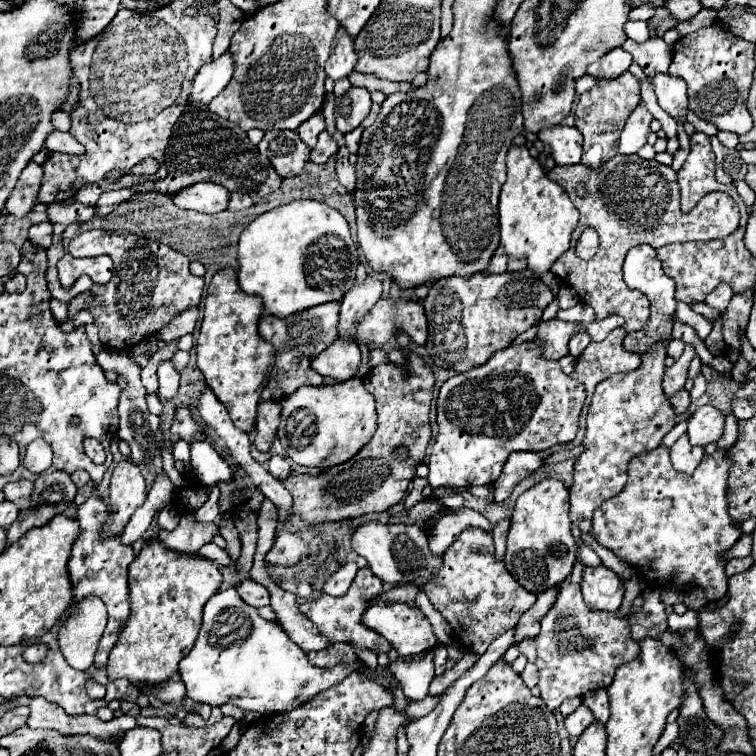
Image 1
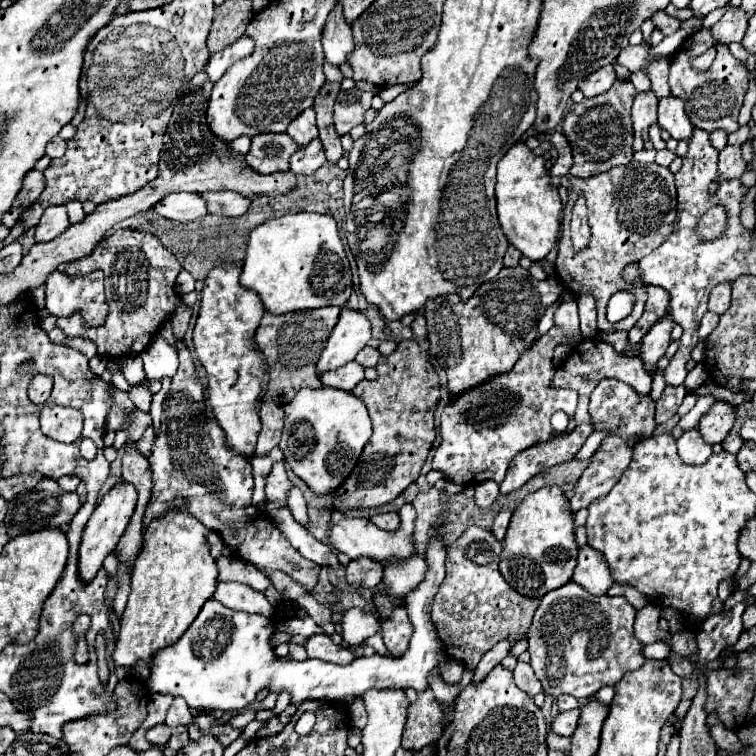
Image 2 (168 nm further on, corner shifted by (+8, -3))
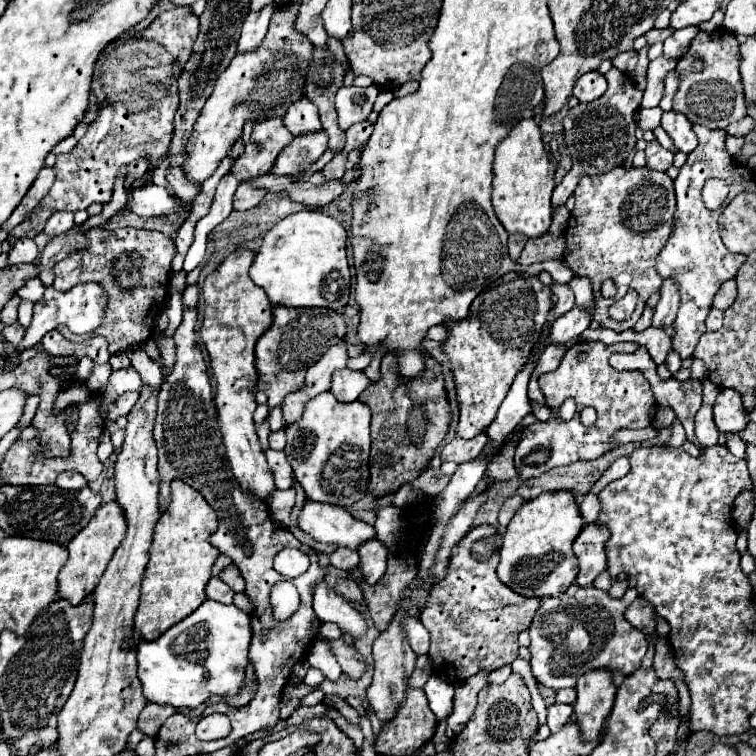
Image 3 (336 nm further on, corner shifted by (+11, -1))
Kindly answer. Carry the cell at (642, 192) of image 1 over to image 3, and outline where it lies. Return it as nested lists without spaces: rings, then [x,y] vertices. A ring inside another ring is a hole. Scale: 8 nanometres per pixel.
[[[623,164],[611,172],[585,176],[579,180],[575,190],[575,208],[565,228],[563,260],[577,276],[585,276],[593,282],[593,294],[597,300],[593,320],[597,320],[603,328],[611,328],[615,332],[631,330],[643,314],[645,300],[653,292],[659,292],[663,278],[653,270],[653,262],[671,234],[673,212],[675,192],[673,182],[665,172],[657,172],[647,166],[637,168]],[[605,280],[613,280],[617,288],[613,298],[601,296],[601,284]],[[629,288],[639,292],[637,308],[629,320],[613,322],[607,316],[607,308],[615,304]]]

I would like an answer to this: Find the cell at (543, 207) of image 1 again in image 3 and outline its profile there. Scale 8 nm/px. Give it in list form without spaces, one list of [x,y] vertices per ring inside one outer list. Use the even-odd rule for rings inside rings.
[[[521,120],[511,134],[497,146],[493,162],[493,208],[509,234],[523,234],[527,240],[537,240],[551,226],[551,194],[555,166],[549,162],[543,148],[539,126],[533,120]]]

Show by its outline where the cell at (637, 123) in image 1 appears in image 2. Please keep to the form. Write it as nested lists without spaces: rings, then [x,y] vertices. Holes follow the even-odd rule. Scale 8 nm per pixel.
[[[648,90],[644,94],[638,94],[632,106],[632,124],[634,124],[634,150],[642,150],[644,140],[642,134],[648,132],[648,126],[656,122],[656,104],[658,96]]]

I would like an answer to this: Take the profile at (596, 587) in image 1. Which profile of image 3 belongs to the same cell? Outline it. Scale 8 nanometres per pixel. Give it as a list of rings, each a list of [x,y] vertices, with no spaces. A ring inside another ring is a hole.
[[[589,524],[581,530],[577,540],[573,542],[573,552],[579,558],[579,574],[577,584],[593,586],[595,578],[607,570],[605,562],[605,538],[609,538],[607,530],[601,530],[597,524]]]

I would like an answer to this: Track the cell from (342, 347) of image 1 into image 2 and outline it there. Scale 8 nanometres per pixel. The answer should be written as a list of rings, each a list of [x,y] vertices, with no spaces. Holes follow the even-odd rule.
[[[350,362],[338,370],[330,370],[330,372],[324,372],[320,376],[320,382],[324,386],[330,386],[330,388],[338,388],[338,390],[346,390],[346,392],[352,392],[352,388],[364,380],[364,368],[356,362]]]

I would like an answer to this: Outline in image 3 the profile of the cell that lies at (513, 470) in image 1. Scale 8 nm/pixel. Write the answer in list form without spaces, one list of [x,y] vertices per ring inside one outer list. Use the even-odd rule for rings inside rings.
[[[579,340],[565,352],[555,372],[539,376],[539,386],[545,394],[547,406],[557,408],[567,396],[571,396],[575,398],[577,408],[593,406],[597,410],[597,422],[591,428],[585,428],[579,422],[579,416],[573,416],[573,420],[569,422],[563,422],[557,416],[551,416],[547,422],[535,422],[527,426],[523,440],[517,444],[517,450],[515,450],[515,468],[523,480],[541,476],[543,472],[555,466],[565,466],[577,460],[593,460],[601,456],[603,452],[613,448],[609,444],[609,438],[617,428],[645,428],[651,424],[647,418],[647,412],[649,412],[649,406],[655,402],[655,398],[653,398],[653,392],[649,396],[649,382],[639,370],[619,372],[611,368],[609,356],[613,354],[613,350],[615,352],[637,350],[637,344],[617,342],[613,346],[607,346],[603,342]]]

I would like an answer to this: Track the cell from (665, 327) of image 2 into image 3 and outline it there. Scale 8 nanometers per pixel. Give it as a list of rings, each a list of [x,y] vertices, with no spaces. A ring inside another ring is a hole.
[[[665,280],[661,286],[661,300],[655,306],[653,312],[653,328],[667,328],[673,324],[677,310],[679,310],[679,294],[677,294],[677,284],[673,284],[673,280]]]

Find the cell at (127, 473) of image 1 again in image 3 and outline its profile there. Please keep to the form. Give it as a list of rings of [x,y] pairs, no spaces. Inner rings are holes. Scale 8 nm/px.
[[[111,500],[101,504],[93,514],[91,522],[73,538],[73,542],[67,544],[69,560],[59,574],[59,596],[67,598],[71,604],[79,604],[89,592],[93,592],[101,574],[105,572],[109,558],[113,556],[117,546],[125,540],[125,534],[127,534],[127,518],[119,502]]]

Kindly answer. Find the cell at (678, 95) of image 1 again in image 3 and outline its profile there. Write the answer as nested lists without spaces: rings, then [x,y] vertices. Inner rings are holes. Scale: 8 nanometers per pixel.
[[[669,110],[669,112],[663,112],[663,118],[661,118],[661,128],[669,134],[669,138],[675,142],[675,150],[681,150],[685,154],[693,152],[695,146],[697,146],[697,136],[691,128],[691,122],[681,116],[679,112],[675,110]]]

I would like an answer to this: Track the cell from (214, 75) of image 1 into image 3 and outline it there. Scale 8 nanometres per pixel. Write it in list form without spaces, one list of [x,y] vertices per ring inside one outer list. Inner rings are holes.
[[[275,4],[265,6],[259,12],[251,12],[241,28],[239,40],[237,40],[237,52],[253,52],[259,48],[259,44],[263,42],[265,34],[267,34],[267,26],[269,26],[269,18],[275,10]]]

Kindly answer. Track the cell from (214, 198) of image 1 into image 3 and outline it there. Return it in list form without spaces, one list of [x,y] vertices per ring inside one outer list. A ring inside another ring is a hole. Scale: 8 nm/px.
[[[155,184],[135,188],[131,198],[131,210],[137,216],[163,216],[183,212],[187,208],[183,202],[177,202],[165,188]]]

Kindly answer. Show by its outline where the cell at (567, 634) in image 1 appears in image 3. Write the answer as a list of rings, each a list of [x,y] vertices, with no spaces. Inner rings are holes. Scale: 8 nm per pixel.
[[[571,584],[567,592],[555,598],[543,598],[529,628],[531,672],[537,682],[561,690],[575,688],[577,680],[589,670],[621,672],[623,676],[639,670],[647,652],[647,636],[625,620],[625,610],[635,598],[633,586],[623,598],[611,598],[595,586],[583,588],[579,584]]]

